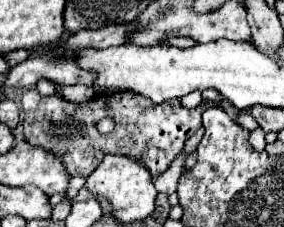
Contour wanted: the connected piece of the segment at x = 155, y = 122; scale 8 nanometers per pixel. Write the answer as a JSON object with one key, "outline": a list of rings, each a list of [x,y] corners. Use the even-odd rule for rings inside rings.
{"outline":[[[29,88],[21,96],[25,142],[57,154],[69,176],[83,178],[87,178],[107,154],[121,154],[141,160],[153,176],[165,172],[171,160],[183,150],[187,138],[201,126],[201,114],[209,106],[219,106],[219,102],[201,102],[197,108],[183,108],[177,98],[155,104],[145,96],[131,92],[97,94],[93,100],[73,104],[63,100],[59,94],[41,96],[35,88]],[[103,116],[111,116],[117,122],[111,134],[101,134],[97,130],[97,122]]]}

